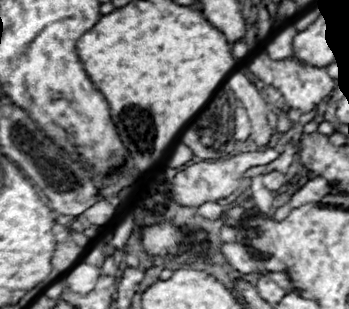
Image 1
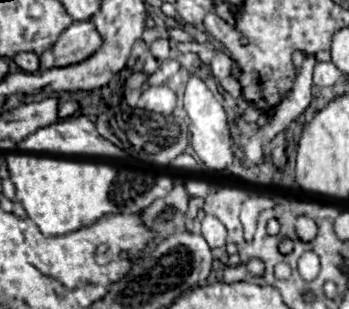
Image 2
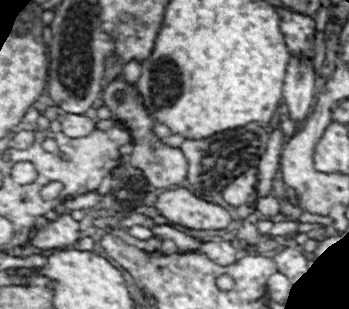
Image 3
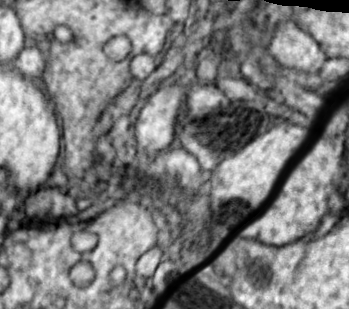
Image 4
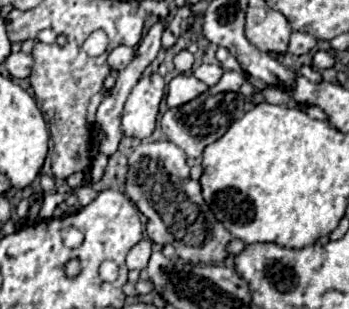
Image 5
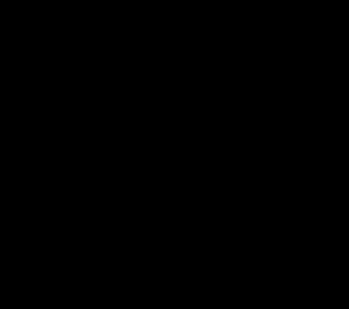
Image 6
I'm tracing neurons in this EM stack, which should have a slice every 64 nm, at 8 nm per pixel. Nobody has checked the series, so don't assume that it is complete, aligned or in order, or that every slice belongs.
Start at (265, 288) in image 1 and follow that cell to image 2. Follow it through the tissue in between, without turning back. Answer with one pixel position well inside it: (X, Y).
(326, 75)

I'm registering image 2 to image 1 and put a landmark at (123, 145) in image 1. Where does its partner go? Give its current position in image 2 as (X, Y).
(146, 201)

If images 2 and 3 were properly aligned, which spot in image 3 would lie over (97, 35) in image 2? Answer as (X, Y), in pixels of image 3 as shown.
(323, 172)

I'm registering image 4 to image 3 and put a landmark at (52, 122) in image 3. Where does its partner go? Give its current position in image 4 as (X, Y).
(137, 282)

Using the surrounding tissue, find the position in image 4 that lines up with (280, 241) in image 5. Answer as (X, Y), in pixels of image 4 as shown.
(262, 239)

